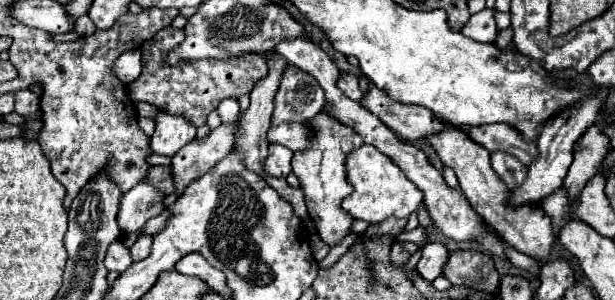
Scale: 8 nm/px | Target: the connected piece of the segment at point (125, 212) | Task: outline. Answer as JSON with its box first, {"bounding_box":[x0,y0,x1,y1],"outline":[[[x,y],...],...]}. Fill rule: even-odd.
{"bounding_box":[118,182,166,234],"outline":[[[148,182],[134,186],[130,192],[122,196],[122,202],[120,202],[120,212],[118,212],[120,230],[126,234],[142,230],[142,226],[150,218],[162,214],[162,210],[166,208],[164,198],[166,194],[162,194],[160,190],[154,190],[154,186],[150,186]]]}

